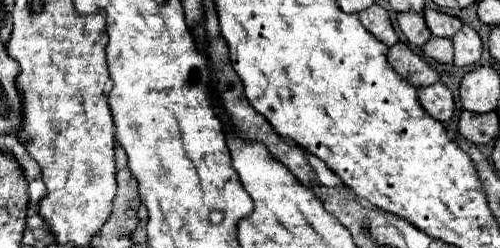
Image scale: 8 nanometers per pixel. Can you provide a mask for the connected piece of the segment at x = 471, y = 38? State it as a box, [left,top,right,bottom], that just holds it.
[452,25,482,67]

